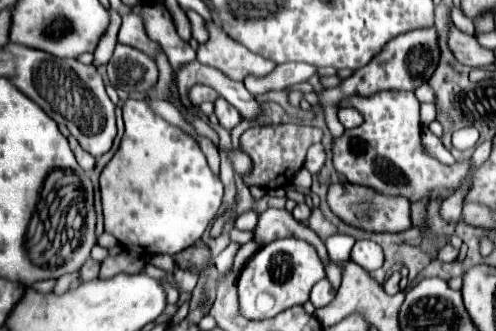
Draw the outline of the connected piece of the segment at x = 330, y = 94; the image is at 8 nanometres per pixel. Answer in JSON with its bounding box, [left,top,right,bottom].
[304,27,440,137]

